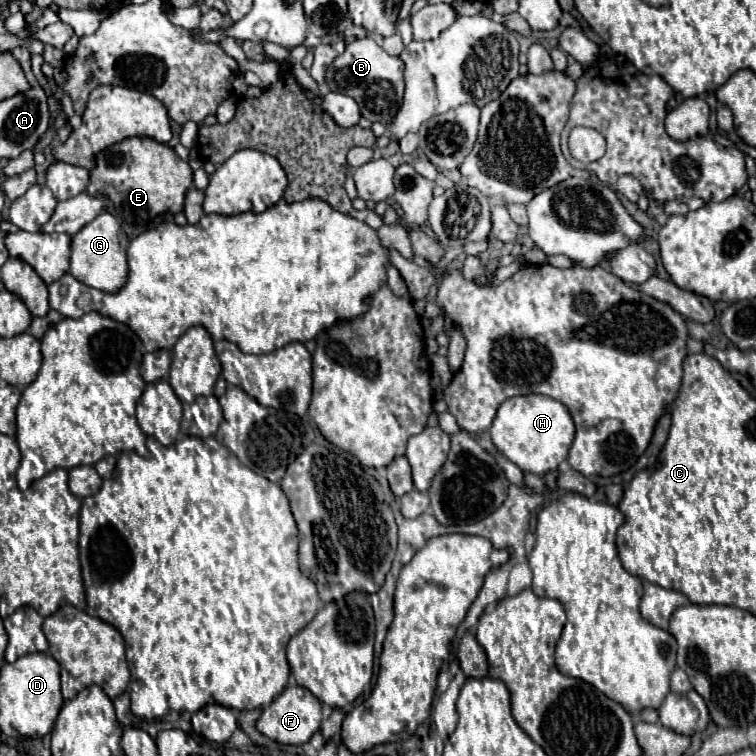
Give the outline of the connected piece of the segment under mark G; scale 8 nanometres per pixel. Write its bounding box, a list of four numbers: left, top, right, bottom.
[71,212,129,292]

